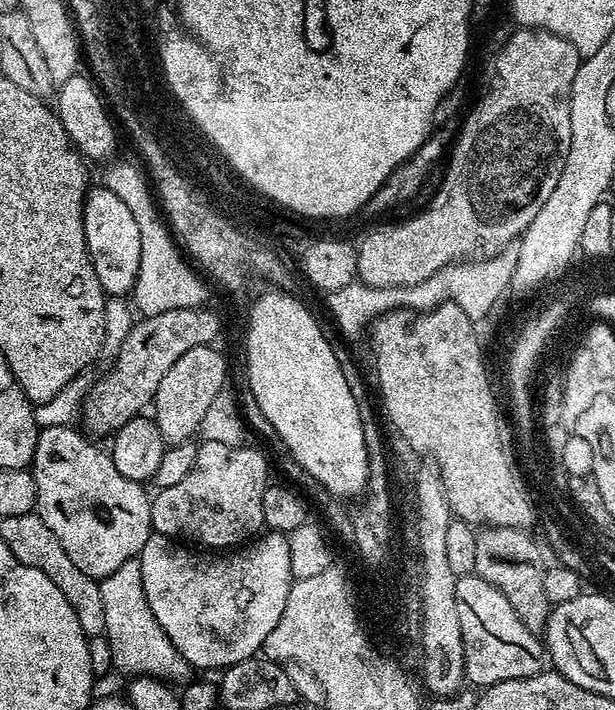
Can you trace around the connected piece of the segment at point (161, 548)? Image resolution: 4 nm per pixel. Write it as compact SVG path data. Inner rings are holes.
M268 530L259 538L223 554L201 554L179 546L184 547L173 537L153 532L150 538L146 538L146 546L142 546L139 554L146 602L158 620L158 625L162 626L170 642L177 648L178 654L193 669L215 670L223 670L234 662L242 662L257 655L263 649L266 638L270 638L270 630L278 626L278 618L282 618L282 610L286 610L286 598L290 598L294 583L292 548L288 545L287 535Z

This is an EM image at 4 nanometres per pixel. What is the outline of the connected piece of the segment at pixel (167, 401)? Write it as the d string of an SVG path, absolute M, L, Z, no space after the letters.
M202 344L182 354L162 377L150 408L165 445L186 444L200 431L202 418L210 408L210 402L225 391L224 379L228 376L228 364L216 346Z

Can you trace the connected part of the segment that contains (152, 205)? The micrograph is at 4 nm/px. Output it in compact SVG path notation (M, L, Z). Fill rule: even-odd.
M124 160L111 164L107 165L109 168L104 172L103 187L114 190L114 194L118 194L118 198L122 198L123 204L130 209L130 214L138 225L138 235L142 242L138 278L130 293L130 300L136 303L136 308L140 311L139 315L147 317L163 314L168 310L205 307L208 304L208 288L200 281L201 273L182 255L158 207L157 197L150 187L149 177L139 167L136 169L134 165L127 164Z

